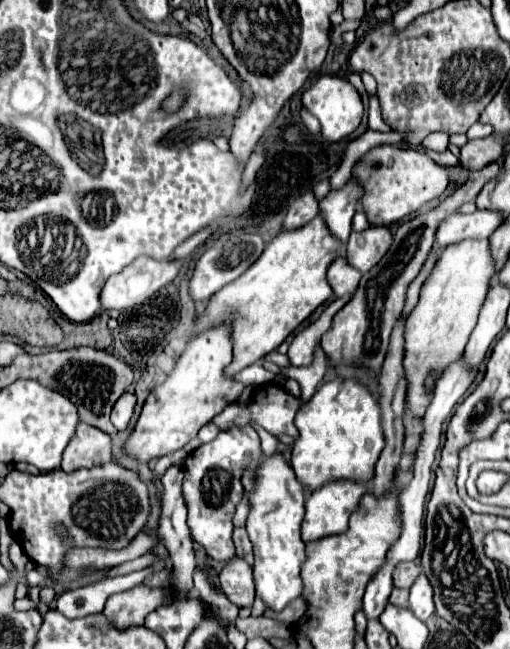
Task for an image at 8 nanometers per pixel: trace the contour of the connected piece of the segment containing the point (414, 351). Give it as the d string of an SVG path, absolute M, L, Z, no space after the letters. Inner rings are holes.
M464 240L444 248L434 270L422 284L420 300L406 320L406 406L412 410L412 414L424 416L430 404L428 400L432 396L428 396L424 390L424 378L436 370L442 374L450 362L456 362L462 356L468 336L476 324L480 306L484 304L486 292L494 278L494 270L490 240Z

